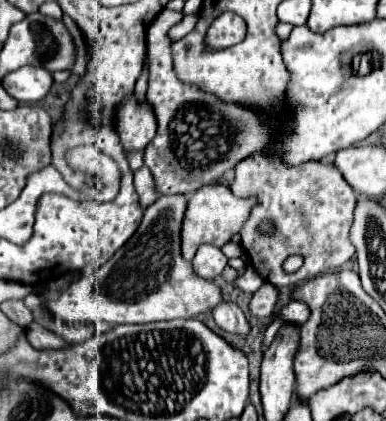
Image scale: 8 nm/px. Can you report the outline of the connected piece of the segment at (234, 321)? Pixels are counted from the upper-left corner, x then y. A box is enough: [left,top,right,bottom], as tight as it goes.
[211,300,249,334]

